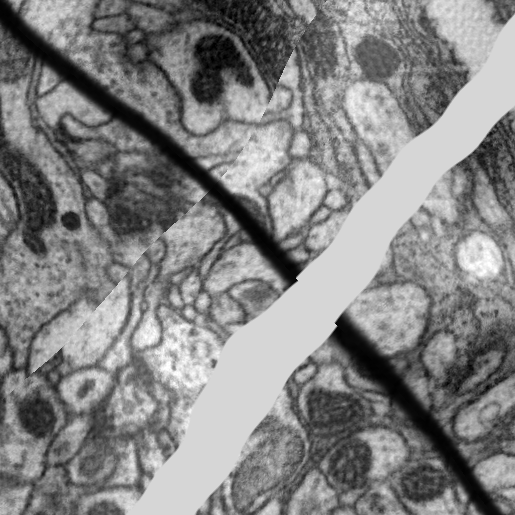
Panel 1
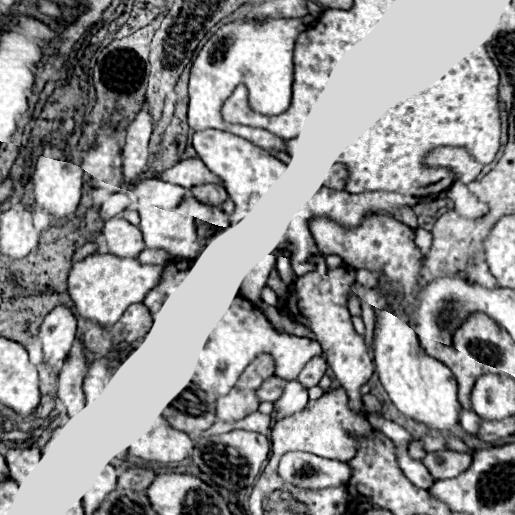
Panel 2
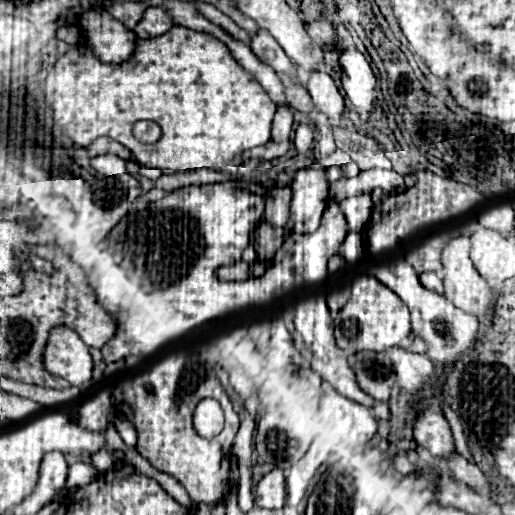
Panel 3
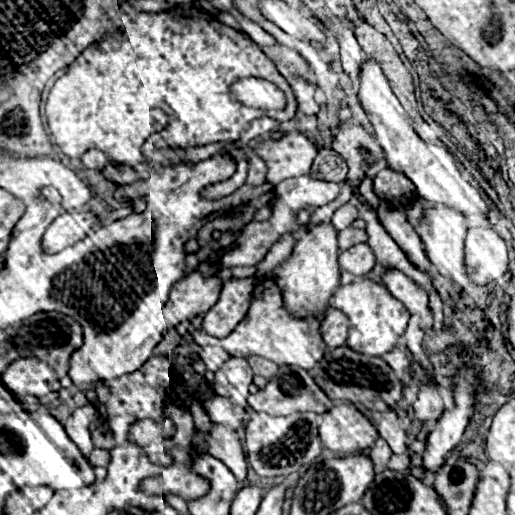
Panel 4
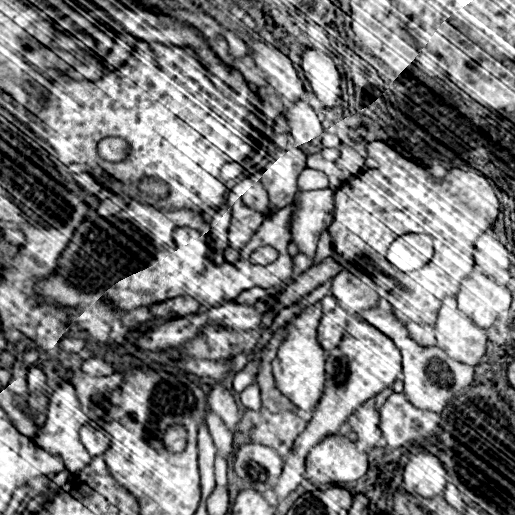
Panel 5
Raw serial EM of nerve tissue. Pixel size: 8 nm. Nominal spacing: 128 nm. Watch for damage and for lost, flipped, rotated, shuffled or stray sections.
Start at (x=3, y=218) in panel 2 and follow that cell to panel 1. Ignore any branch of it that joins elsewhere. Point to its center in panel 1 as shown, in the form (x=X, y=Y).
(x=479, y=255)

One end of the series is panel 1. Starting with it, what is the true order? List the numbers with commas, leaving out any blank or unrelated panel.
1, 2, 4, 3, 5

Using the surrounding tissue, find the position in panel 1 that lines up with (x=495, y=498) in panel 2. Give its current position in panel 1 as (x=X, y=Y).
(x=32, y=420)

